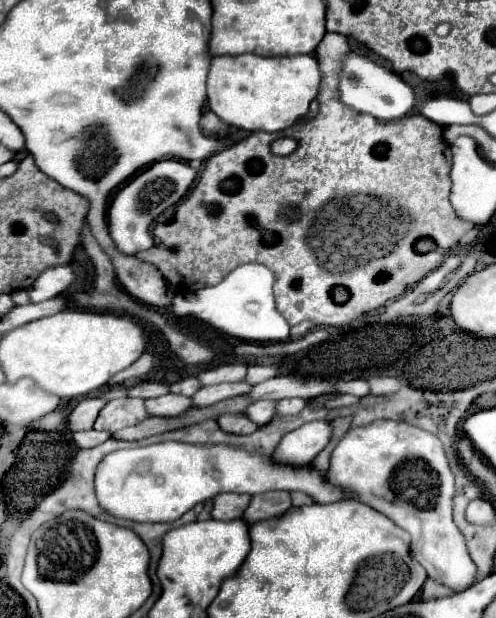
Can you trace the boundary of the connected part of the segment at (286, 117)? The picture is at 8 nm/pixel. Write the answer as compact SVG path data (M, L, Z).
M256 54L214 56L208 74L208 106L226 124L254 132L280 132L298 122L318 96L320 68L312 54L264 58Z

